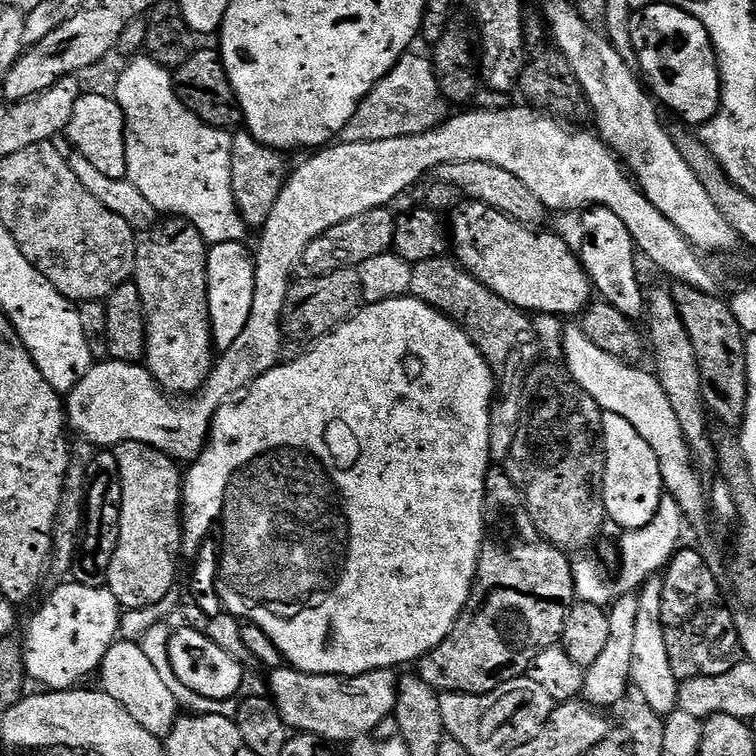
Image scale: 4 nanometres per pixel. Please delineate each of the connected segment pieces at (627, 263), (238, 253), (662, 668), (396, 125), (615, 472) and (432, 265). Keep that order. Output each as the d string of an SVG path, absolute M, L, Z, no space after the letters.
M601 204L589 206L579 213L580 216L580 248L578 244L578 255L580 265L584 267L584 273L591 280L595 295L604 300L614 310L622 310L632 320L639 321L646 312L646 288L640 285L640 280L636 277L636 260L638 261L638 249L636 243L632 241L630 230L626 230L626 222Z
M235 240L211 245L208 249L208 327L212 343L217 349L229 348L246 330L246 322L250 322L250 306L254 306L254 274L256 273L255 259L250 255L247 243Z
M651 578L639 589L638 618L634 621L634 654L632 655L632 684L642 690L650 710L660 716L677 711L680 684L670 666L670 654L666 654L666 638L662 630L662 586L663 579Z
M405 54L401 60L383 76L368 97L356 107L356 113L339 134L346 144L354 142L378 142L386 138L413 136L429 132L445 119L446 97L440 92L431 59Z
M603 413L604 422L604 511L620 530L646 526L658 510L659 502L666 493L662 470L654 450L646 443L646 438L618 414Z
M447 255L412 265L410 295L415 300L426 302L431 308L437 308L444 316L449 316L472 339L474 346L478 346L482 358L492 367L493 377L497 381L505 379L504 400L493 399L490 414L490 458L493 465L503 465L514 446L514 434L520 431L522 388L515 380L515 364L523 360L535 361L541 355L540 343L532 325L533 317L523 308L506 302L506 298L498 298L494 290L482 286L478 278L474 278Z

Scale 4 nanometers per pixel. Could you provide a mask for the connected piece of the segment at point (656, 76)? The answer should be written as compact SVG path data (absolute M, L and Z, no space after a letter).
M655 2L633 11L629 28L640 63L639 71L652 96L665 109L677 112L685 125L702 126L712 120L720 109L720 66L716 63L716 51L712 49L706 26L675 3Z

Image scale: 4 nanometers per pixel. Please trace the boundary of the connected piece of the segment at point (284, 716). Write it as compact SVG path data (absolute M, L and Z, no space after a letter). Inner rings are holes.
M291 666L271 669L270 699L276 715L289 729L300 734L319 736L325 742L351 742L367 737L384 719L396 711L397 673L391 668L374 670L357 676L319 676L299 672Z

